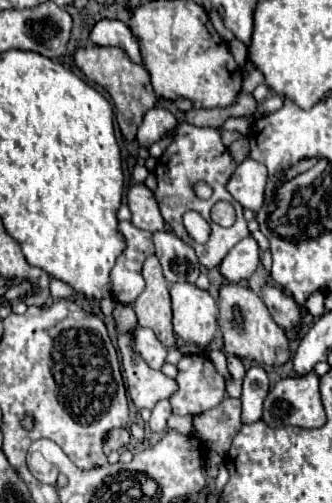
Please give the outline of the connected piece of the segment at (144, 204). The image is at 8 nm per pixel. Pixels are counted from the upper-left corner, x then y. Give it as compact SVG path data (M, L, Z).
M144 184L132 186L126 198L128 198L128 208L132 212L132 224L136 228L148 232L156 232L164 228L164 218L160 216L158 202Z

